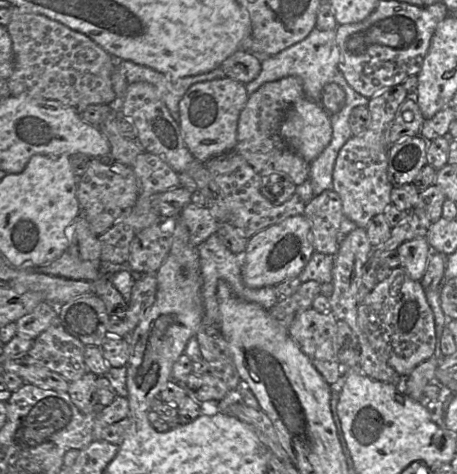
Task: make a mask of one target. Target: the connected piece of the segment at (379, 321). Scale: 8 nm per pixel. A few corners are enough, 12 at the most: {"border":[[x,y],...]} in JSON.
{"border":[[403,267],[358,304],[358,323],[400,376],[434,355],[433,311]]}

